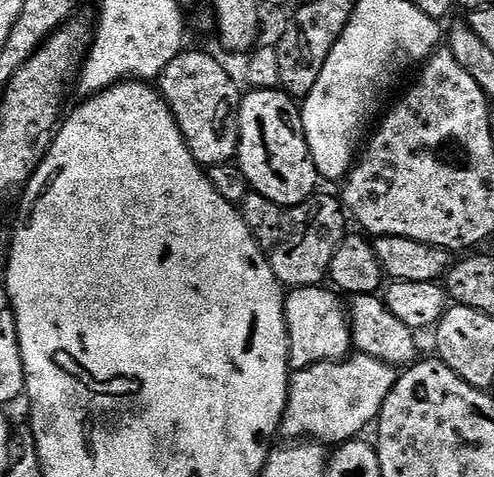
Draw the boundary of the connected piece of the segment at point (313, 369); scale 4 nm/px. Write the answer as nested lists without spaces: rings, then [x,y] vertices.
[[[356,353],[343,361],[327,361],[295,370],[288,383],[283,436],[311,439],[328,447],[359,438],[363,434],[360,432],[379,418],[386,395],[390,395],[397,376],[393,366],[365,353]]]

